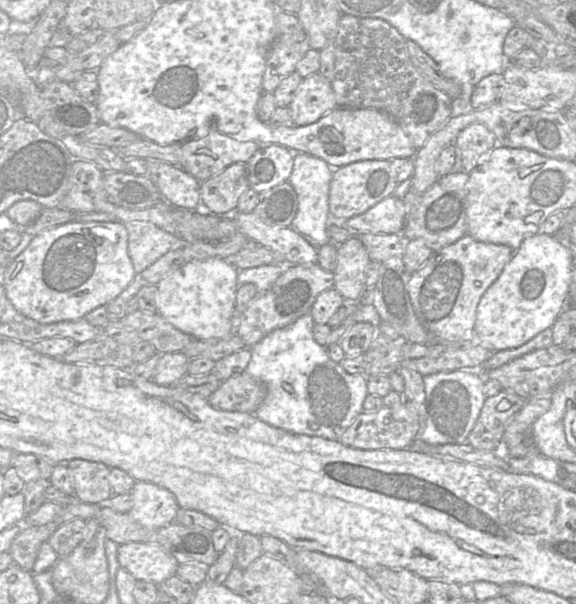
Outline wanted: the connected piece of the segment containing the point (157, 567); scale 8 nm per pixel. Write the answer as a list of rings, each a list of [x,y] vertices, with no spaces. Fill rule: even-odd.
[[[130,542],[118,546],[120,567],[137,581],[146,581],[158,587],[176,574],[179,563],[167,550],[157,544]]]

